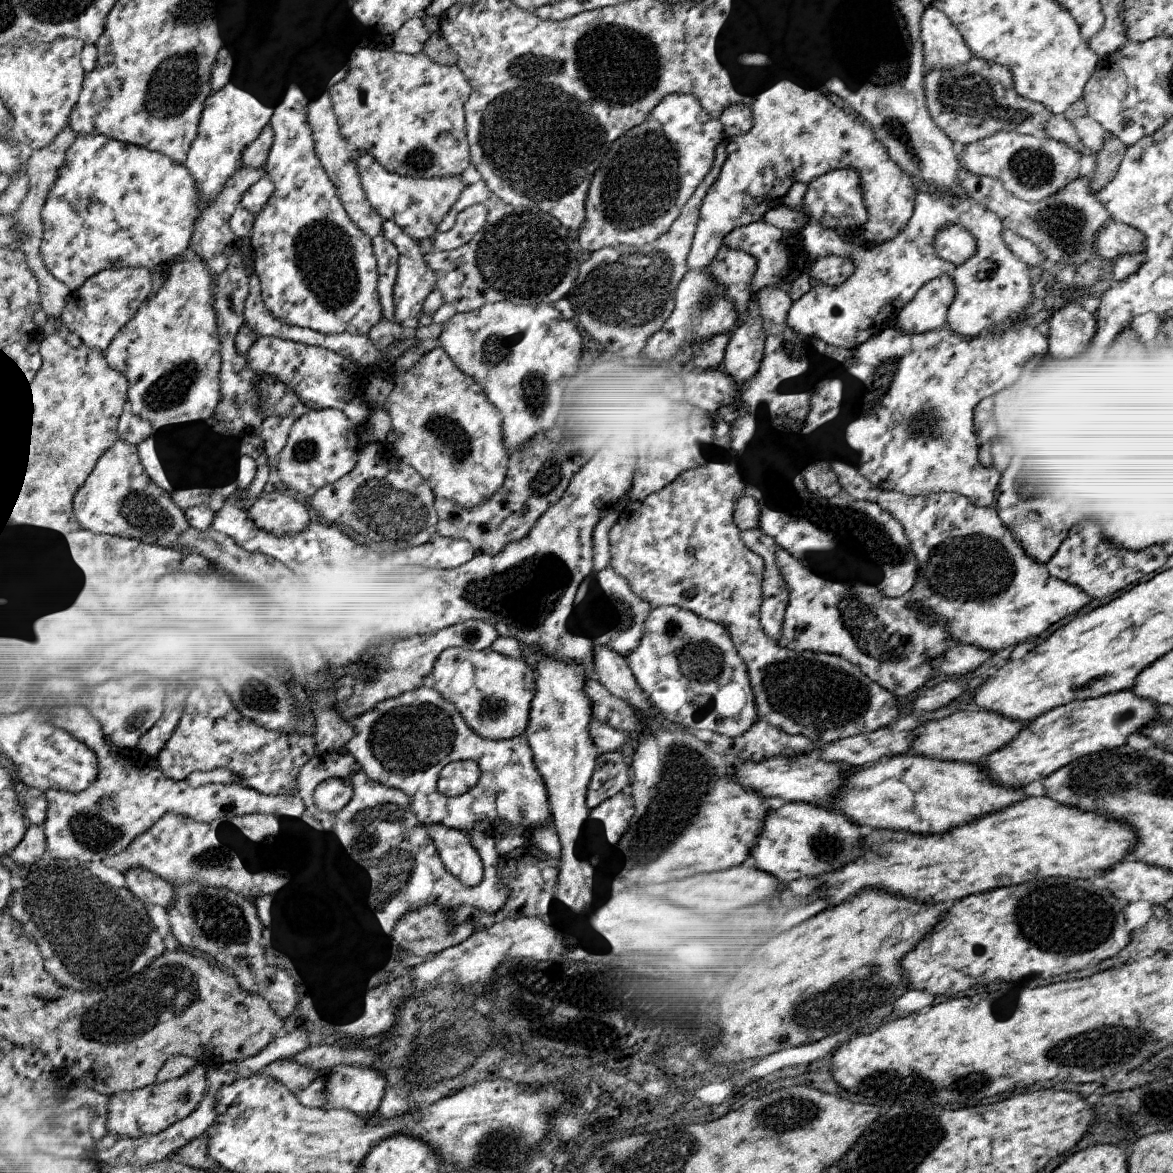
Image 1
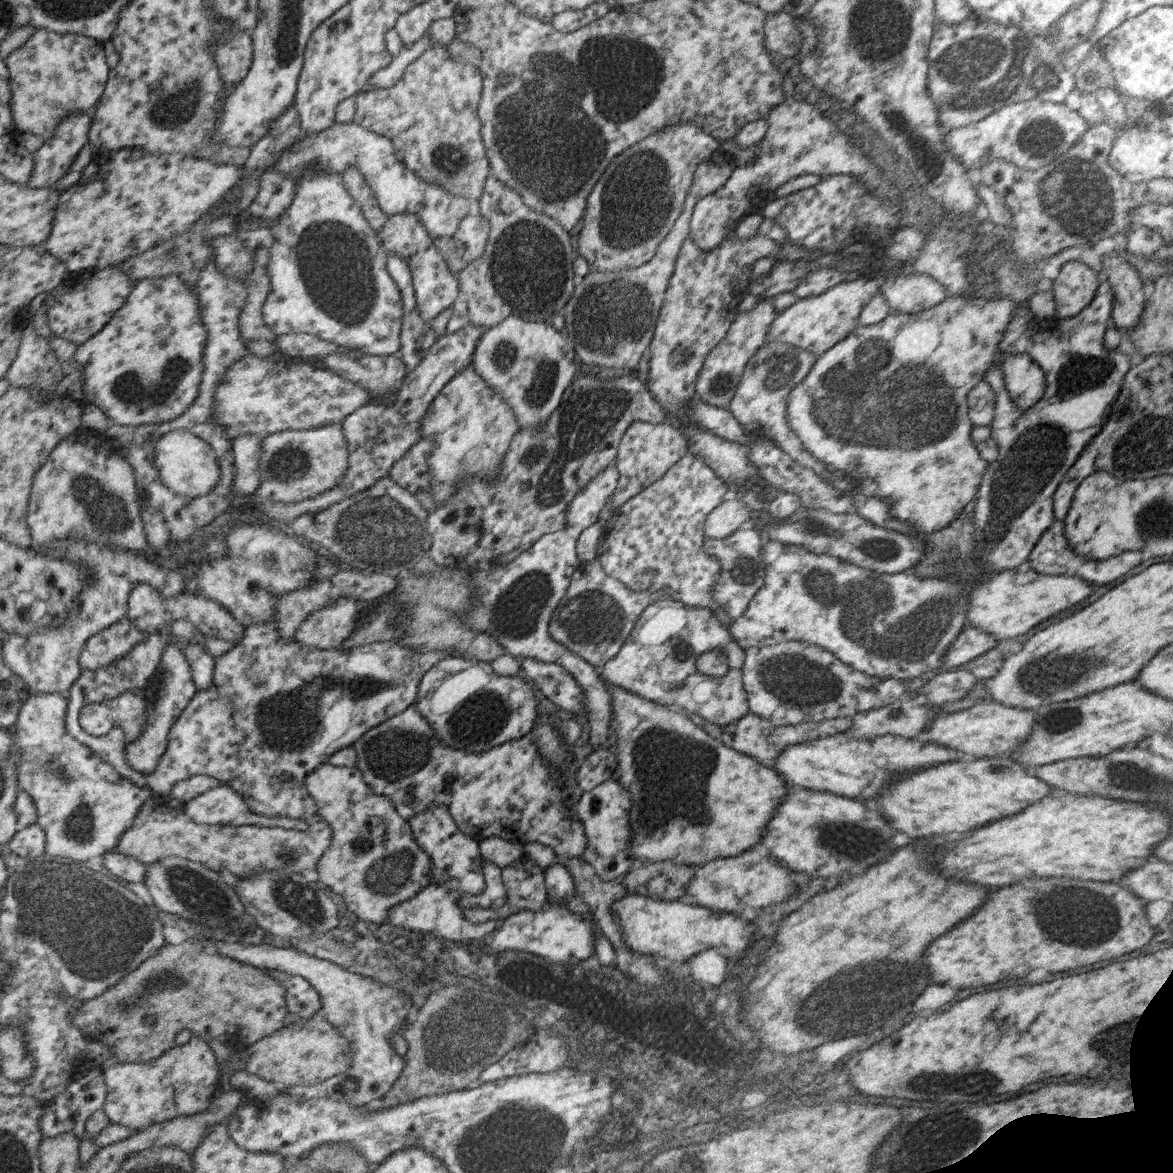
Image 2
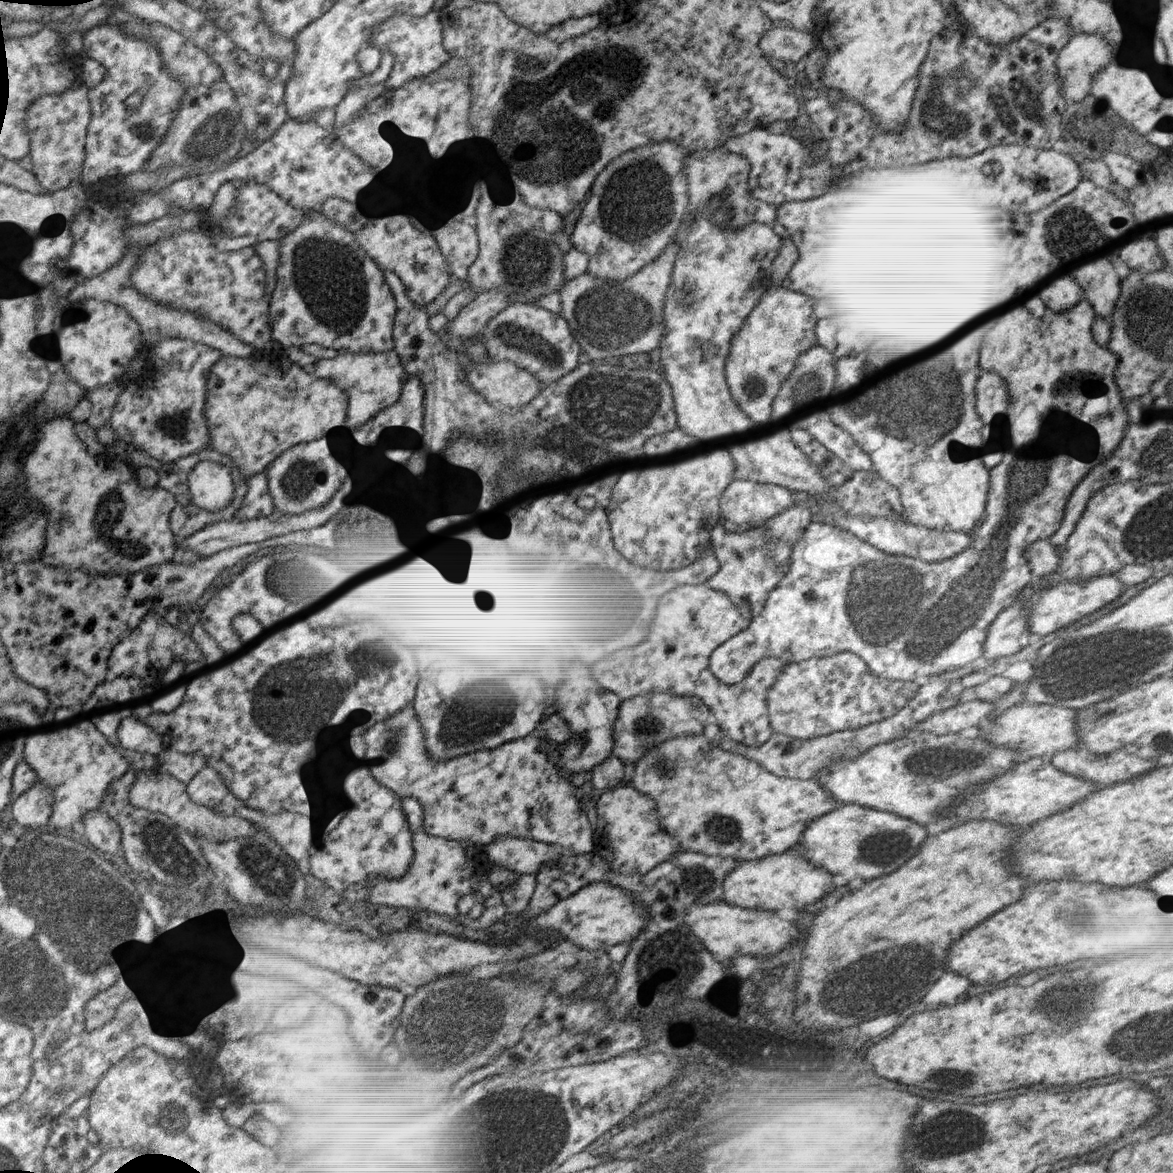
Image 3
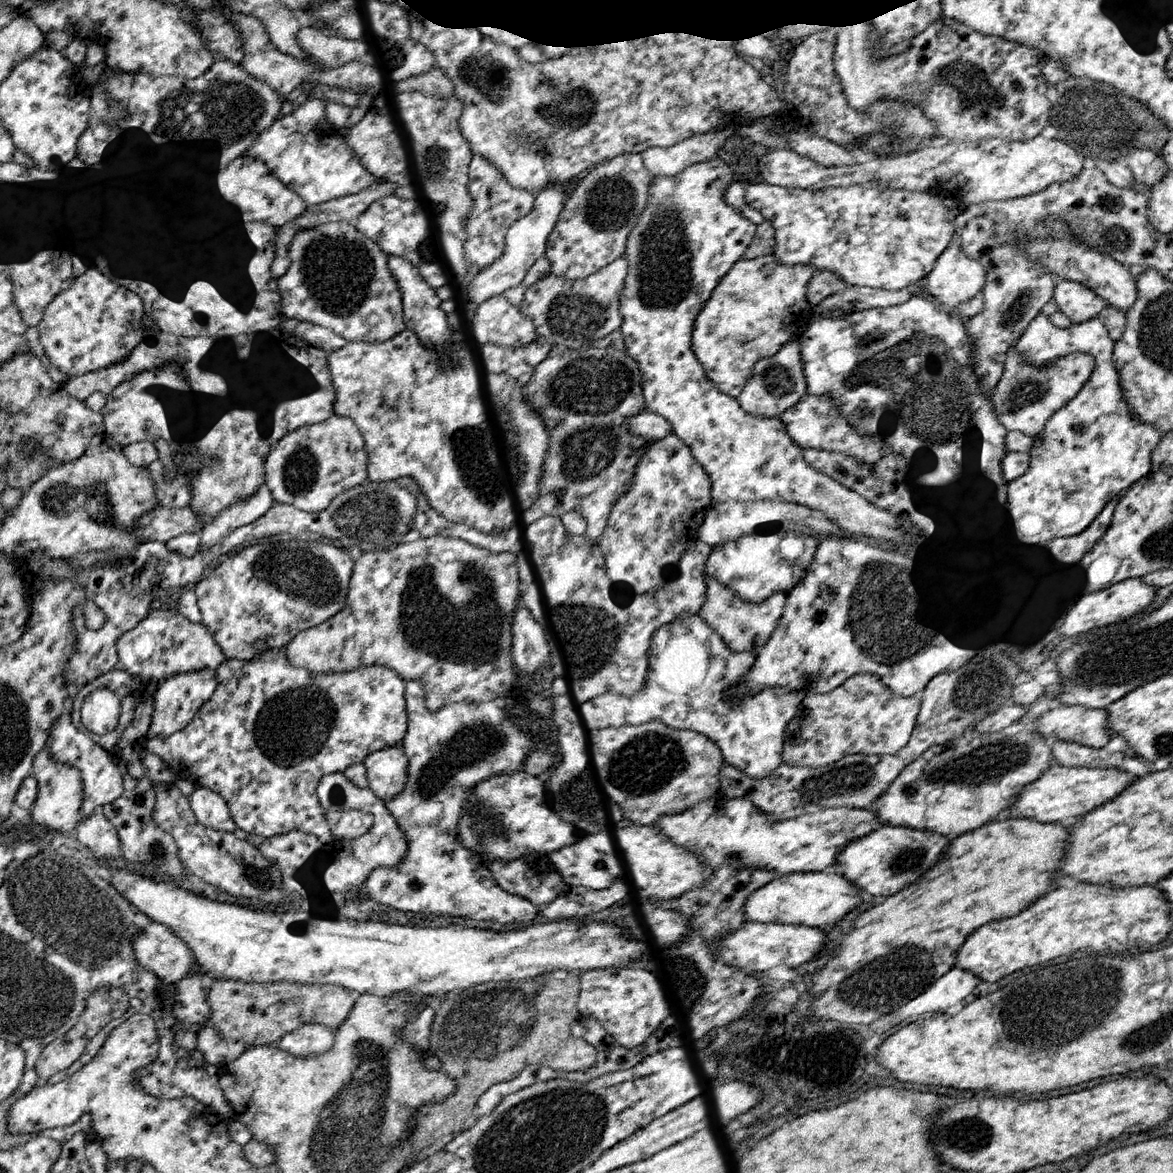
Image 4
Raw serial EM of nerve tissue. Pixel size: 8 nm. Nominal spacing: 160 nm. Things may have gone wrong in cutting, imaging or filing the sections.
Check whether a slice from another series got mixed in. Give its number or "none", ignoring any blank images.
none

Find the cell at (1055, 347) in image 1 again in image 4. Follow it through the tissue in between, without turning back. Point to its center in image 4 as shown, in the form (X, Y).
(1077, 302)

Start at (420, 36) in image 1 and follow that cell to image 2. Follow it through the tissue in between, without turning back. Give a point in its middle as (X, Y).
(386, 78)

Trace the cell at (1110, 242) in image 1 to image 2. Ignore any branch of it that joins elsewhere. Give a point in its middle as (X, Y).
(1167, 220)

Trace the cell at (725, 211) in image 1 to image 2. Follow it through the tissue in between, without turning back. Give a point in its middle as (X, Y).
(796, 143)

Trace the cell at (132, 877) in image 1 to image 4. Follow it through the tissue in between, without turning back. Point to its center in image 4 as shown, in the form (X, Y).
(96, 833)

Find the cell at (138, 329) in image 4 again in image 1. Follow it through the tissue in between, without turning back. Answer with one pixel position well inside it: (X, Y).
(107, 301)

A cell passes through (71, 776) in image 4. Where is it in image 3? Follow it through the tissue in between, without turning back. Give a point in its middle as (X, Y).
(32, 810)

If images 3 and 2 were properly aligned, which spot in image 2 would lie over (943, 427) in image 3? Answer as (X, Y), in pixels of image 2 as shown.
(933, 434)

